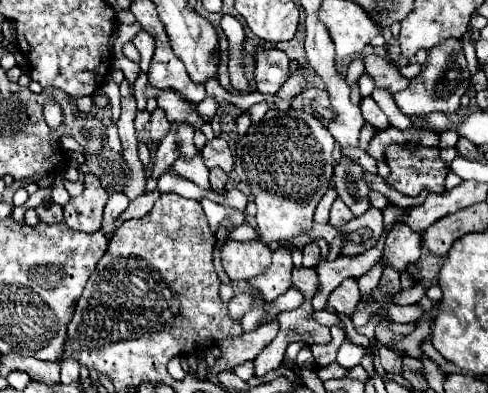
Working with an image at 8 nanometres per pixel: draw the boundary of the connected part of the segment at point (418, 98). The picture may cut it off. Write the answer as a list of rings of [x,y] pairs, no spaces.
[[[449,37],[447,41],[443,41],[443,45],[437,45],[435,49],[429,49],[427,63],[423,65],[423,71],[417,77],[417,81],[415,81],[415,85],[411,83],[405,91],[399,91],[399,93],[393,95],[395,103],[399,105],[399,109],[405,115],[409,115],[409,117],[429,115],[433,111],[455,113],[459,109],[461,95],[465,93],[465,89],[469,85],[469,71],[467,71],[467,61],[465,61],[465,55],[463,55],[461,39]]]

